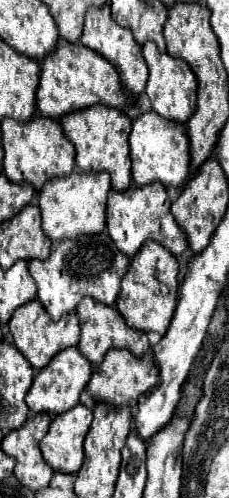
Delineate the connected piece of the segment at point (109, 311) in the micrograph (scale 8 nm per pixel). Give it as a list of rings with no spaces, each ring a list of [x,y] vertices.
[[[84,297],[80,303],[78,303],[78,309],[76,309],[76,315],[80,319],[80,343],[78,343],[78,351],[92,363],[92,365],[98,365],[106,351],[112,349],[112,347],[126,347],[130,349],[134,355],[142,355],[146,349],[150,349],[150,343],[148,343],[148,337],[146,333],[142,331],[136,331],[136,329],[130,329],[124,321],[122,321],[122,315],[118,313],[116,307],[110,307],[110,305],[102,305],[98,301],[94,301],[92,297]]]

